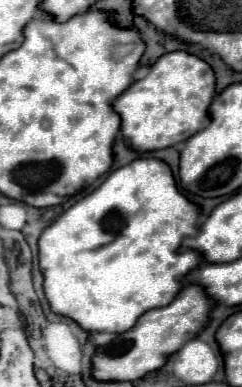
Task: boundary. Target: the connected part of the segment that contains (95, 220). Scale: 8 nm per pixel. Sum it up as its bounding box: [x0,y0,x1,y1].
[39,158,203,332]

